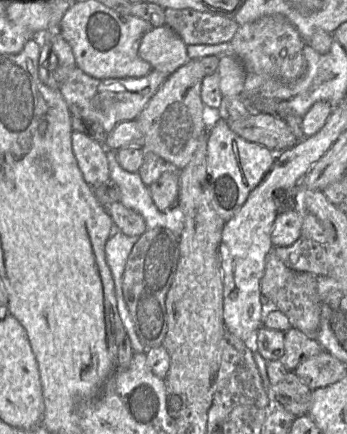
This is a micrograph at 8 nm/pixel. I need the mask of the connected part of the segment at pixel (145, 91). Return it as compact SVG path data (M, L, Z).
M75 67L58 90L72 116L97 121L104 131L109 133L120 122L137 119L167 77L166 74L152 69L142 77L98 79Z

